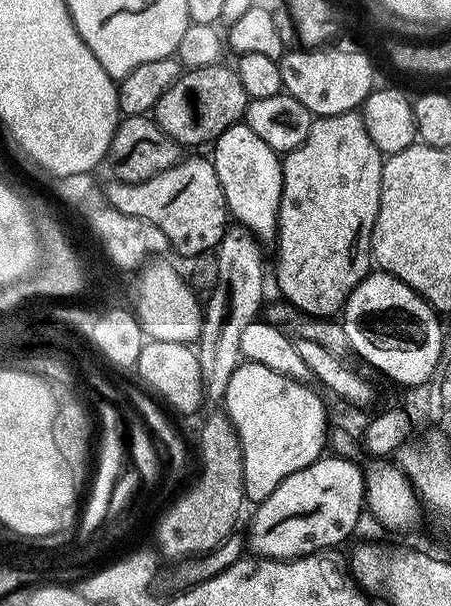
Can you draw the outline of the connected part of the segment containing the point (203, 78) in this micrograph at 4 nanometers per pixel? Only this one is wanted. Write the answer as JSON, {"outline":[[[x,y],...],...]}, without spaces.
{"outline":[[[223,65],[197,67],[180,73],[176,82],[163,93],[161,100],[157,100],[153,111],[153,120],[161,132],[173,139],[174,142],[178,142],[180,147],[203,146],[206,142],[207,145],[214,143],[215,139],[221,136],[221,132],[225,132],[225,128],[244,121],[249,101],[247,93],[241,84],[238,73],[232,67],[230,70],[229,67]]]}

